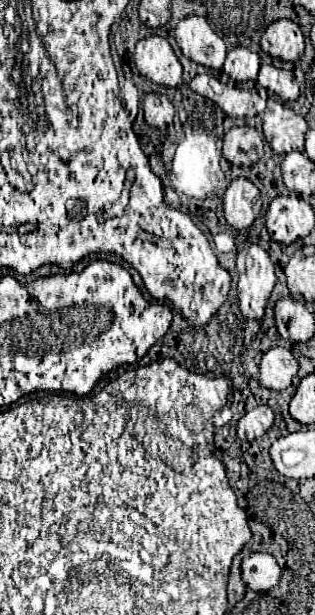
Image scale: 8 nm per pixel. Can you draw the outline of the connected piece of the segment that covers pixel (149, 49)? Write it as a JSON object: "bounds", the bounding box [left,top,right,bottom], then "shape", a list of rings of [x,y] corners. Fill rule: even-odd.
{"bounds":[135,37,181,87],"shape":[[[165,37],[141,39],[135,47],[135,65],[153,83],[177,87],[181,83],[181,63]]]}

